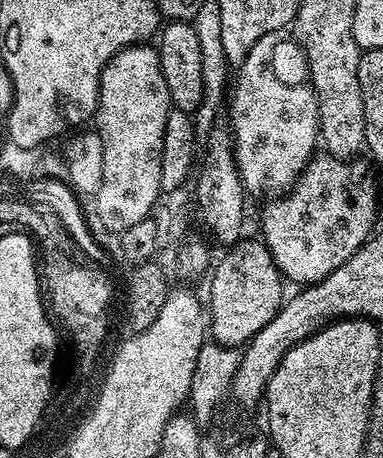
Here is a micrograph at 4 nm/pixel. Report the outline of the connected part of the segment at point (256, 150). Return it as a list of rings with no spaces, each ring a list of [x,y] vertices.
[[[272,30],[254,43],[248,50],[248,58],[244,58],[244,62],[237,65],[236,75],[228,92],[228,108],[230,104],[228,124],[234,138],[234,157],[242,184],[251,197],[262,196],[265,192],[282,194],[293,188],[299,174],[305,170],[315,155],[314,147],[319,147],[320,144],[318,95],[309,83],[280,82],[280,78],[276,78],[276,70],[272,70],[272,50],[276,50],[276,42],[282,39],[284,39],[283,30]]]

